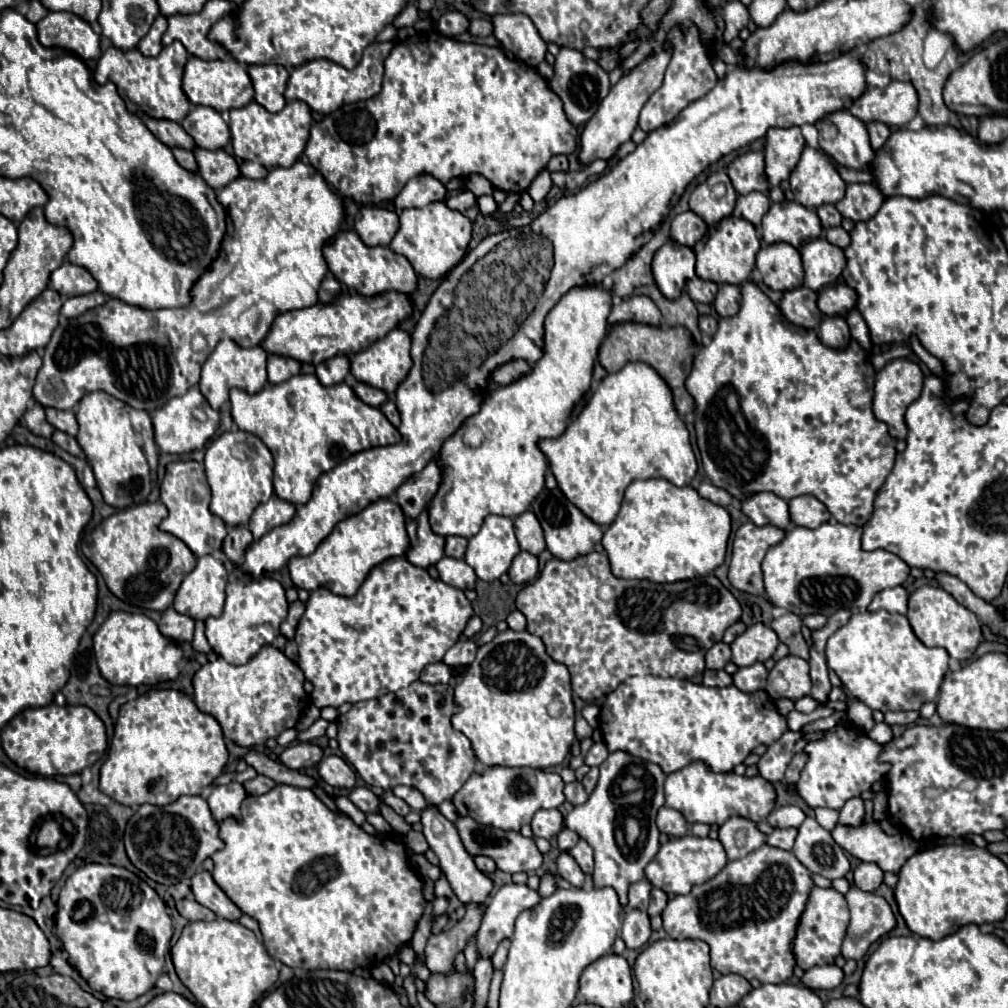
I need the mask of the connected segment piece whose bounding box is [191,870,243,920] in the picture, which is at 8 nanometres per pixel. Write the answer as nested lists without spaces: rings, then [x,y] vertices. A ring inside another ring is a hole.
[[[205,870],[197,872],[191,880],[191,890],[193,896],[199,904],[207,906],[209,910],[213,910],[217,914],[217,918],[225,918],[225,920],[239,920],[243,916],[243,912],[227,898],[227,894],[215,884],[213,876]]]

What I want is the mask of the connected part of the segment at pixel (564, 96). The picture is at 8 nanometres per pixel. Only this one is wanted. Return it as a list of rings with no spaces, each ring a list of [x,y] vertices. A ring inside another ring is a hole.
[[[561,48],[553,64],[553,78],[547,82],[551,90],[555,90],[555,94],[561,98],[567,120],[577,128],[583,126],[597,112],[601,100],[609,94],[611,88],[607,72],[595,60],[587,60],[579,50],[573,48]]]

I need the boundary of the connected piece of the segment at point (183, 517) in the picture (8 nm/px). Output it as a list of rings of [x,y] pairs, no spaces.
[[[195,460],[169,462],[159,488],[161,488],[161,502],[169,510],[169,518],[165,518],[159,524],[159,528],[183,540],[197,558],[205,554],[217,554],[217,544],[223,542],[227,530],[225,530],[225,522],[209,510],[211,490],[205,478],[203,464]]]

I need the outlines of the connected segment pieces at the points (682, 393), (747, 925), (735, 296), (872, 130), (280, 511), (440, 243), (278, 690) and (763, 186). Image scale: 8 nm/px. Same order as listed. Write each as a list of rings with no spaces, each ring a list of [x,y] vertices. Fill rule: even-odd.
[[[621,322],[611,326],[607,338],[603,340],[603,344],[599,346],[599,364],[607,370],[607,372],[615,372],[621,366],[625,366],[629,360],[641,360],[645,364],[649,364],[651,368],[657,370],[657,374],[667,382],[667,386],[671,388],[673,394],[673,402],[675,402],[675,410],[679,416],[685,416],[687,412],[691,412],[695,408],[693,398],[689,396],[689,392],[685,390],[685,380],[691,372],[691,360],[693,360],[693,352],[691,352],[691,334],[685,328],[657,328],[657,326],[649,326],[649,324],[637,324],[637,322]]]
[[[769,844],[727,866],[687,896],[675,896],[663,910],[663,930],[677,940],[697,938],[711,948],[711,966],[721,974],[739,974],[781,984],[793,974],[793,936],[813,882],[809,870],[791,854]]]
[[[721,284],[713,302],[719,316],[735,316],[741,308],[741,290],[733,284]]]
[[[867,122],[867,132],[869,132],[869,138],[871,138],[871,146],[875,150],[879,150],[879,146],[885,144],[885,140],[889,138],[891,130],[887,124],[881,124],[881,122]]]
[[[271,496],[269,502],[259,504],[255,508],[255,514],[249,520],[249,530],[255,540],[261,540],[261,536],[265,536],[267,532],[271,532],[277,526],[287,524],[293,516],[295,516],[293,504],[289,504],[277,496]]]
[[[431,202],[423,208],[409,208],[401,212],[401,228],[397,230],[395,238],[391,240],[389,248],[401,256],[405,256],[413,270],[425,278],[443,278],[457,266],[471,240],[471,220],[457,210],[445,206],[445,202]]]
[[[263,646],[243,666],[229,664],[223,658],[213,658],[203,664],[193,676],[195,704],[201,712],[211,714],[219,722],[227,738],[243,748],[253,748],[297,724],[303,710],[309,706],[303,682],[305,676],[295,662],[275,646]]]
[[[747,152],[747,154],[737,156],[727,166],[727,174],[729,174],[737,194],[749,194],[753,190],[757,190],[757,192],[769,190],[761,152]]]

